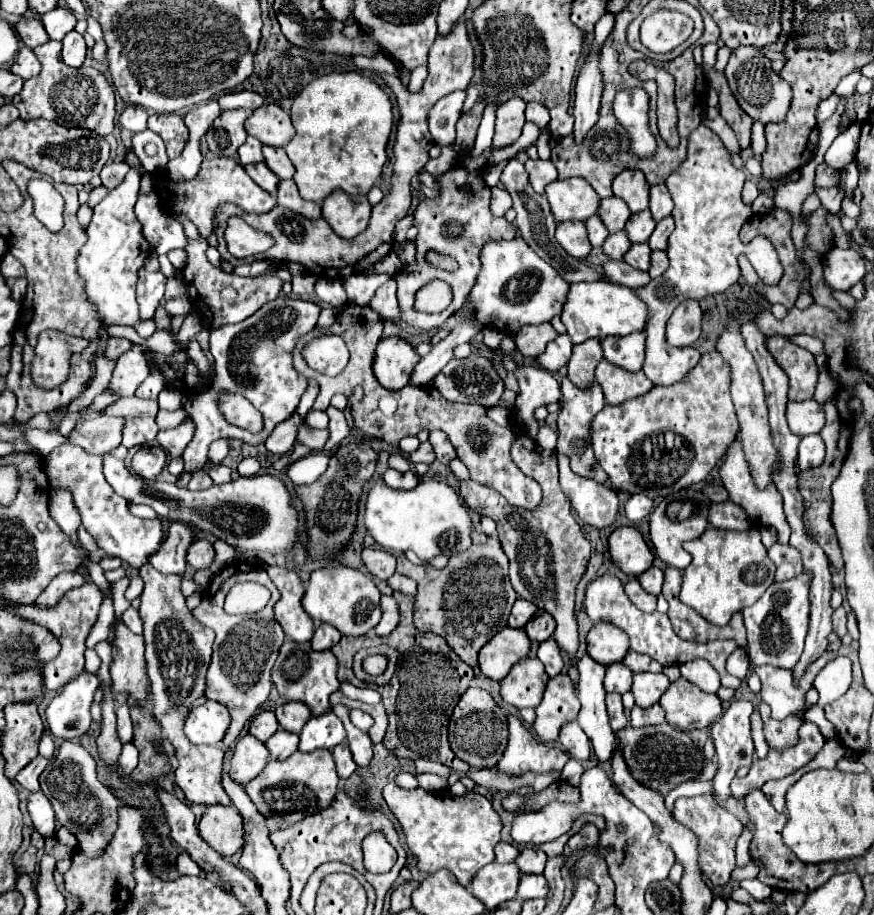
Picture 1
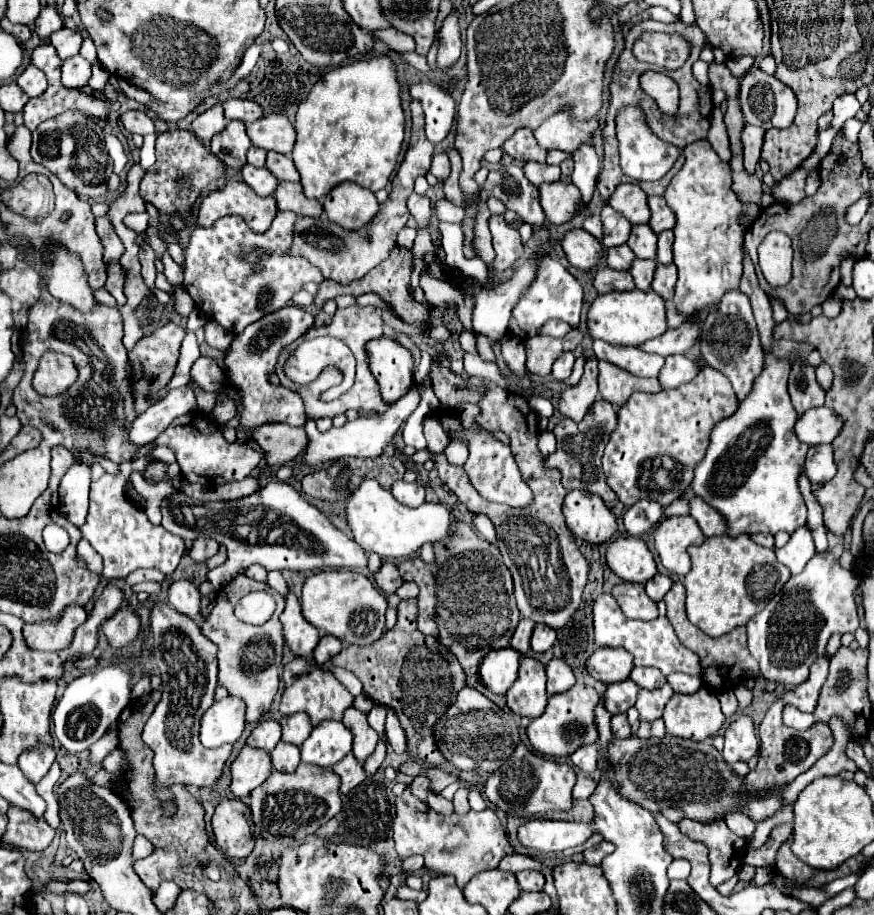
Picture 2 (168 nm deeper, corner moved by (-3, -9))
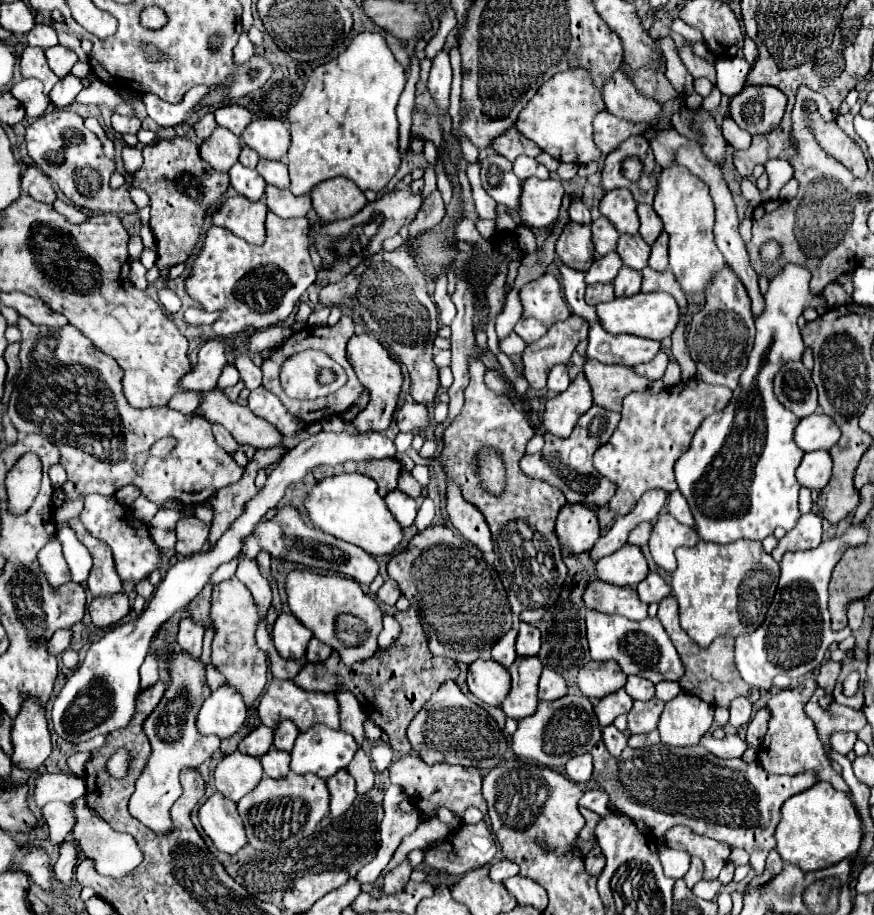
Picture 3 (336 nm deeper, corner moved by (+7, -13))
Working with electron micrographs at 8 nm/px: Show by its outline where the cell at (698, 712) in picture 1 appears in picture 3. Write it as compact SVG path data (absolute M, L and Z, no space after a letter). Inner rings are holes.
M678 694L666 702L658 732L664 744L672 746L696 746L714 722L714 708L692 694Z

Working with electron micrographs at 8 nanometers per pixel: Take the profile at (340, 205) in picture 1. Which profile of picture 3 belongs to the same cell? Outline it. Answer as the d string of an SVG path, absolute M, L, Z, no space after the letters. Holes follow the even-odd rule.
M332 178L320 182L318 188L310 192L310 198L318 218L330 222L356 216L366 206L364 192L346 178Z

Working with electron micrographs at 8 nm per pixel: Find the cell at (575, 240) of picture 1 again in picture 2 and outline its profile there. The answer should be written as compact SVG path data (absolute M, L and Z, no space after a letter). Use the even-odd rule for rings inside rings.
M572 228L562 238L562 248L568 262L578 270L592 270L600 262L604 248L598 238L590 236L584 228Z

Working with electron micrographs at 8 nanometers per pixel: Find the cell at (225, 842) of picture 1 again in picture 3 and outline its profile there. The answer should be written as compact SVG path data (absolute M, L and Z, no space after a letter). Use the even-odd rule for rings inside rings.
M216 792L198 812L204 832L214 846L226 854L236 854L246 844L246 832L232 800Z

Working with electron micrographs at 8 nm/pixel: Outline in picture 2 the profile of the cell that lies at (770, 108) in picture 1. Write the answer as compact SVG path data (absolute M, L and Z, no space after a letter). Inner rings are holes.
M750 68L740 80L740 110L748 124L760 126L764 130L770 128L788 128L796 116L796 96L794 92L776 80L774 76L762 72L760 68Z

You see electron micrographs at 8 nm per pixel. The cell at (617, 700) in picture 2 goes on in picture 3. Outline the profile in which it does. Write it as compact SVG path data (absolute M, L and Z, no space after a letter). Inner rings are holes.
M622 688L618 692L612 692L612 694L604 696L604 698L600 698L598 704L594 706L594 712L598 716L600 726L608 726L608 724L614 722L616 716L626 714L630 708L632 708L632 698Z

